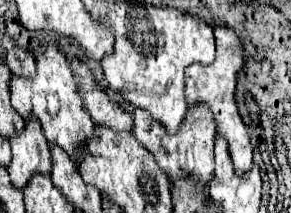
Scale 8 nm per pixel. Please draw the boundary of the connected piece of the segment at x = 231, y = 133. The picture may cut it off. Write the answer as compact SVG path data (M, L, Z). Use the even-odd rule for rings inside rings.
M216 28L214 36L216 36L216 60L210 66L194 64L186 70L186 88L184 88L186 104L188 104L188 108L202 104L212 112L214 124L216 124L216 134L222 134L222 138L226 138L226 142L228 142L228 152L230 152L230 158L234 164L234 172L244 174L244 172L250 172L250 166L252 166L252 146L250 146L246 126L242 122L236 102L234 102L236 74L244 64L242 48L232 30Z

